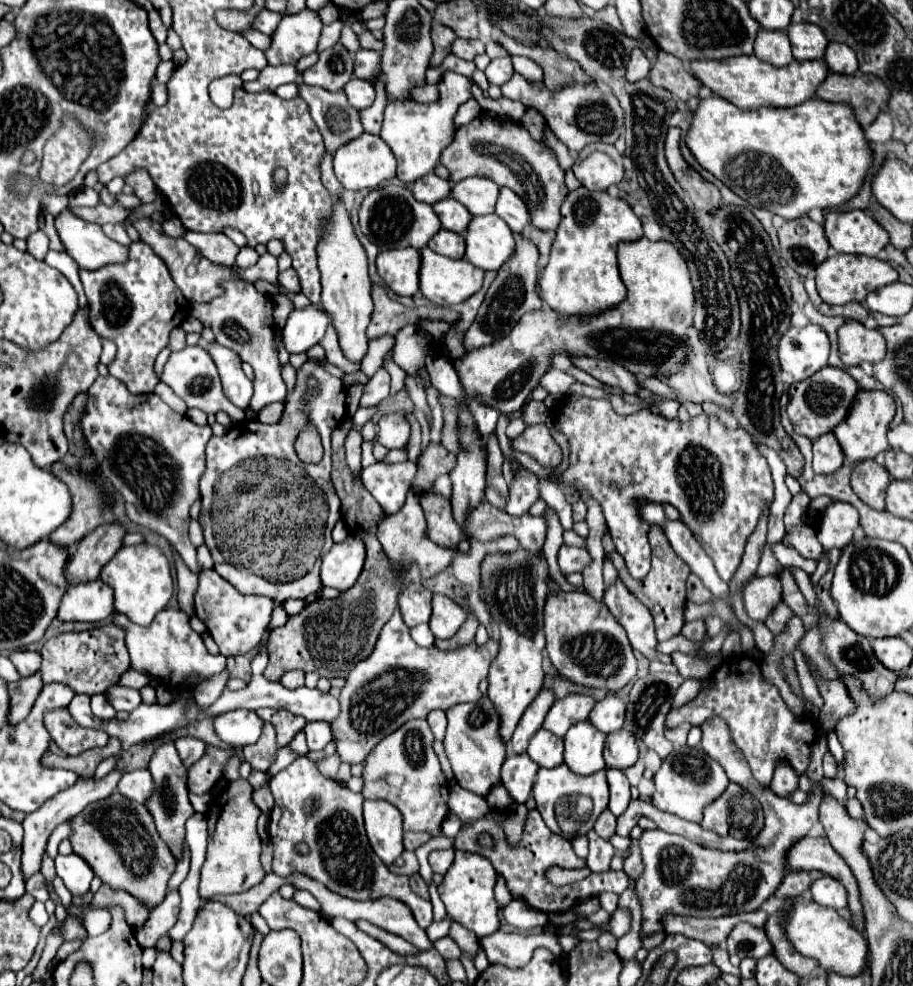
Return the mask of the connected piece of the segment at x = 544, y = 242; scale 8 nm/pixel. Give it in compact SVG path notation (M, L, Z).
M531 228L531 234L527 238L539 248L541 258L549 256L549 250L551 250L551 244L553 244L553 234L547 234L545 230L539 230L539 228Z

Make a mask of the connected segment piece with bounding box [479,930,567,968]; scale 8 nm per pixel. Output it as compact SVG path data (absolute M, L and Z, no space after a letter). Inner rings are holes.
M493 932L479 940L479 946L487 954L489 962L499 962L509 968L523 968L537 946L547 946L555 956L565 958L561 944L553 934L507 934L507 932Z

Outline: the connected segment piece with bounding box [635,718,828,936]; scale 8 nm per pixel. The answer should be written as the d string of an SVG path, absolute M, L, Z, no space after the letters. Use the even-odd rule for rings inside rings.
M713 718L701 724L703 738L701 748L717 760L731 782L737 782L745 790L749 790L763 806L765 812L765 828L755 836L753 846L741 852L723 852L705 848L695 844L683 836L667 834L663 830L647 830L639 838L641 858L643 858L643 874L637 878L635 892L641 902L641 932L639 936L651 936L655 932L663 932L663 916L695 916L695 918L717 918L725 914L741 914L757 910L781 884L785 874L785 852L791 844L795 844L801 836L805 836L811 826L817 822L817 810L823 798L822 759L828 752L827 742L823 734L819 734L812 746L809 767L806 775L811 780L811 790L803 804L793 804L765 786L759 786L751 776L747 760L741 750L735 746L727 724L721 718Z

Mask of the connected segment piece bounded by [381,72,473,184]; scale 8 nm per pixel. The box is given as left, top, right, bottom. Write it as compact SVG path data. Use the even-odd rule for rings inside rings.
M447 72L443 76L443 80L439 82L439 92L441 92L439 102L429 104L429 106L419 104L419 102L407 102L407 106L395 106L393 102L389 102L385 108L381 138L395 154L397 164L399 164L397 178L405 184L411 184L411 182L423 178L439 164L441 150L447 148L447 144L451 144L453 136L455 136L456 128L453 124L453 116L455 116L457 108L473 96L471 78L455 74L455 72Z

